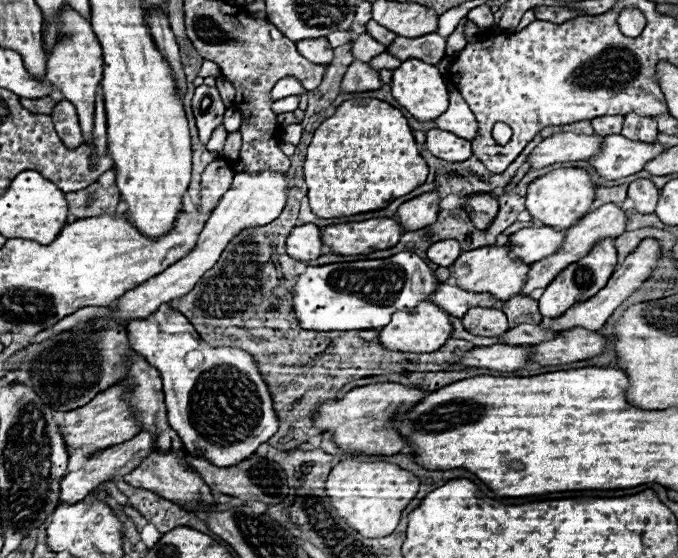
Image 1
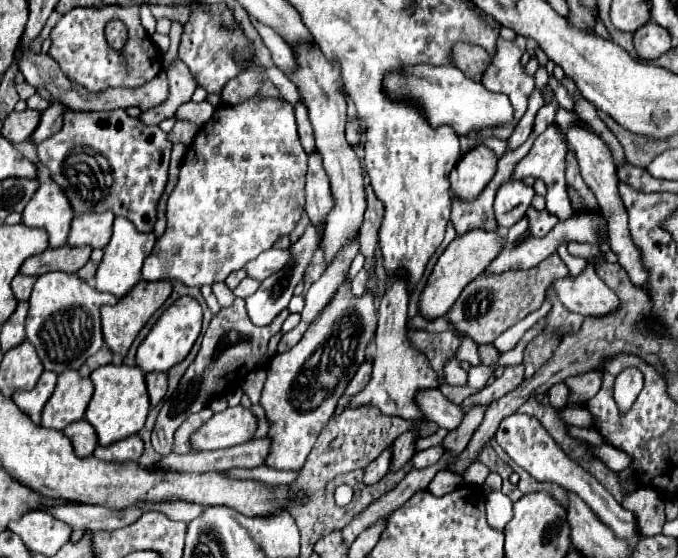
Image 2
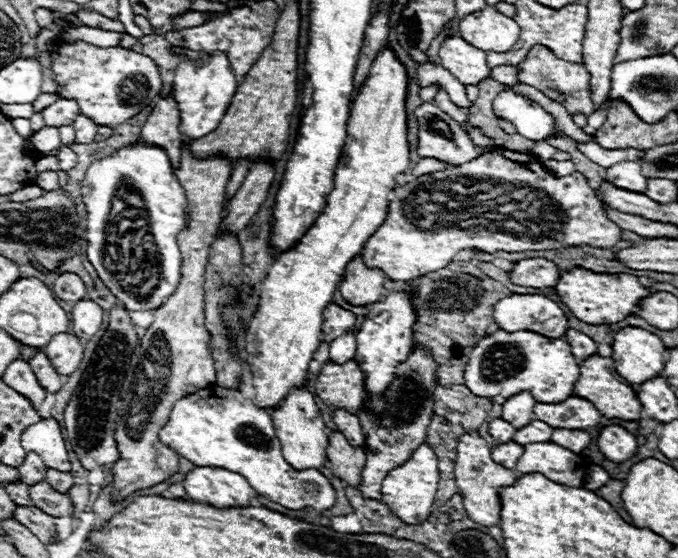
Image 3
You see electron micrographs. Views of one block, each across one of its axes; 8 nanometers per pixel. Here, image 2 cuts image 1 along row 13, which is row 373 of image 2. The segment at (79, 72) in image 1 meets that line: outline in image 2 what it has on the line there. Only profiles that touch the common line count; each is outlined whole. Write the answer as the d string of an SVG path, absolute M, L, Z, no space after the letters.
M76 370L62 372L50 400L42 410L42 426L64 430L74 420L84 416L84 410L92 398L90 378L82 378Z

